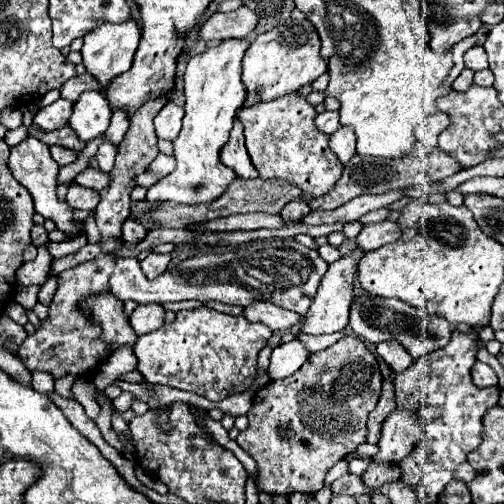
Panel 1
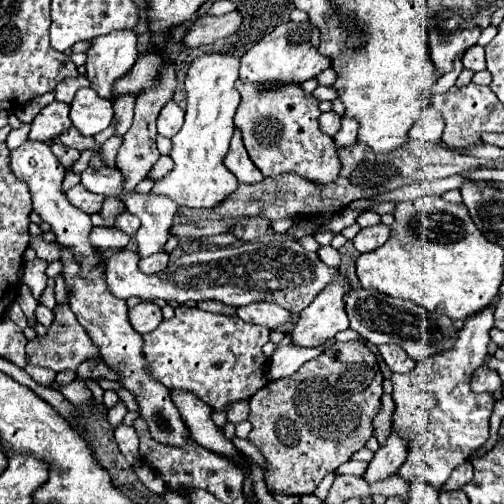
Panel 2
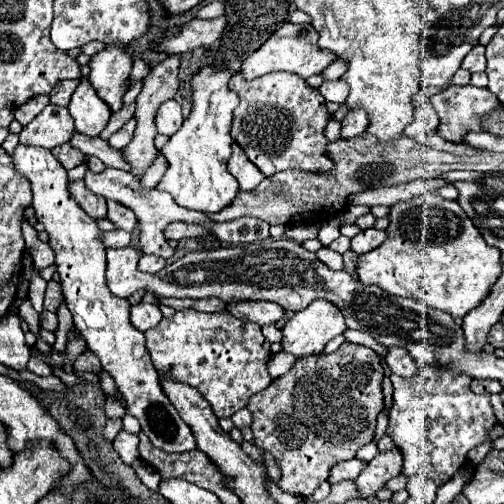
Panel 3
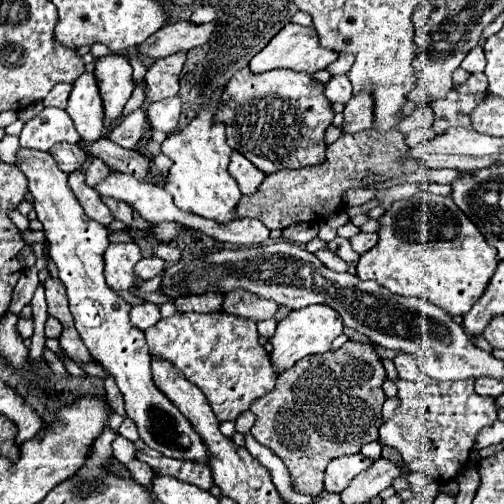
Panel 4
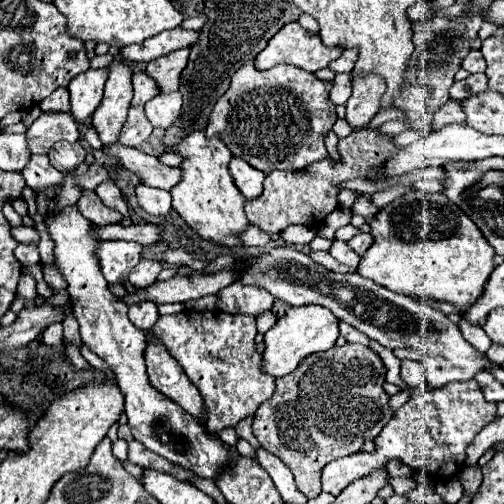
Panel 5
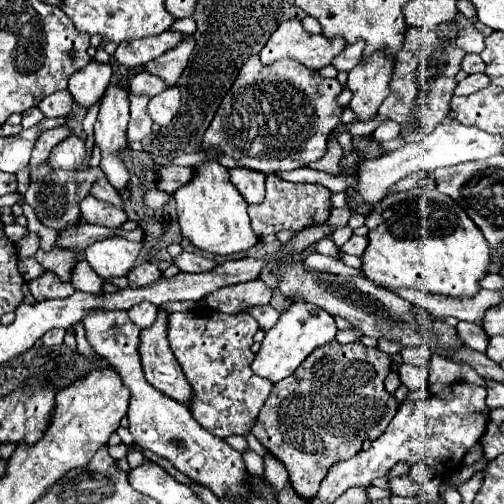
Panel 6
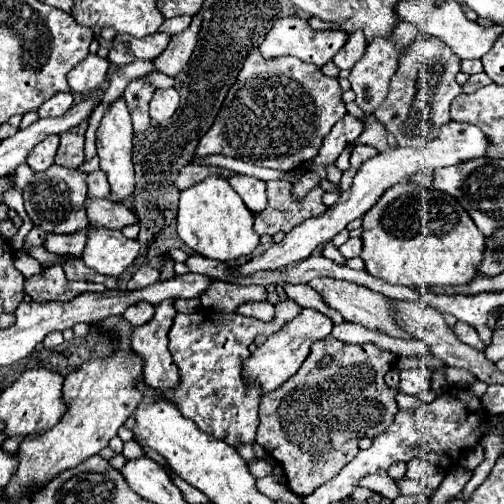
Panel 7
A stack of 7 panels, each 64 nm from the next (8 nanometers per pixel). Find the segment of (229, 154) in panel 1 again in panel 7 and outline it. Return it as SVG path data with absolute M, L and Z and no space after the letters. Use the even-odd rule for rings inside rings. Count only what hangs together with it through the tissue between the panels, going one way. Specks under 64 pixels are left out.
M232 174L228 182L240 194L240 198L248 206L248 210L252 210L252 212L264 210L264 206L266 206L266 184L264 184L264 180L254 178L254 176L246 176L246 174Z

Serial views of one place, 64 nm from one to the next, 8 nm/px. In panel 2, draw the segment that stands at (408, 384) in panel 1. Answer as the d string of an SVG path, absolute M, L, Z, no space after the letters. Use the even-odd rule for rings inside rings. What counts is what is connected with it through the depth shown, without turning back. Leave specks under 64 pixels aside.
M492 302L492 308L488 308L484 316L476 316L476 320L464 324L452 350L416 362L406 374L392 374L392 398L396 402L392 424L402 436L408 436L408 456L402 464L402 478L406 482L424 478L432 488L440 490L452 470L466 462L490 438L488 422L496 400L490 392L472 392L470 380L472 372L486 356L486 346L490 342L488 332L494 326L494 304L496 302Z

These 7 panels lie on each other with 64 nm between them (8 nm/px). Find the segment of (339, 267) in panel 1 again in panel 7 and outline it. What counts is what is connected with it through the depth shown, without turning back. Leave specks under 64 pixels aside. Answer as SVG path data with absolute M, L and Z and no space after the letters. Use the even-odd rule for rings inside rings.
M302 308L296 318L288 320L278 332L268 336L268 340L254 350L254 354L244 362L244 376L248 378L248 382L258 382L264 394L276 390L280 384L284 384L290 376L298 372L300 364L310 354L310 346L318 340L326 340L332 334L332 328L334 324L326 314L314 308Z

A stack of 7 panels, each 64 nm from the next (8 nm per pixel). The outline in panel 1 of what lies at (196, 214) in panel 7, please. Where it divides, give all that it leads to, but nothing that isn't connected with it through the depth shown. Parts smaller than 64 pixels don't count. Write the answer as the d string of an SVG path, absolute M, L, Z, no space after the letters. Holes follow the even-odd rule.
M226 38L218 46L192 56L184 74L184 120L180 136L174 142L176 170L148 188L146 200L200 204L216 200L226 186L236 178L234 172L220 162L220 150L228 142L236 110L246 100L246 86L242 82L242 58L250 42L242 38Z

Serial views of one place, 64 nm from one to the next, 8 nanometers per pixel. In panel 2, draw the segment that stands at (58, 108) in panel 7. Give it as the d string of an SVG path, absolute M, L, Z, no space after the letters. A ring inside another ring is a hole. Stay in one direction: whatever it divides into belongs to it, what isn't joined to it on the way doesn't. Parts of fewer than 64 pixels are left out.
M78 76L78 78L68 78L68 80L62 80L58 86L56 86L56 100L60 102L66 102L70 104L76 96L76 92L82 88L82 86L90 86L88 78L86 76Z

